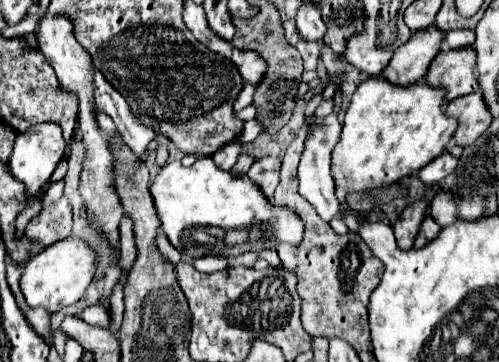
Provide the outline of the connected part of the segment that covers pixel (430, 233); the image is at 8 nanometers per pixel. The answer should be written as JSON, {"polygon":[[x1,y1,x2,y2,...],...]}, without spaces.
{"polygon":[[426,214,424,220,422,220,422,226,420,226,420,232,418,232,418,236,416,236,414,246,416,246,416,248,422,248,428,240,436,238,438,232,440,232,440,226,436,224,436,220,432,220,430,214]]}

